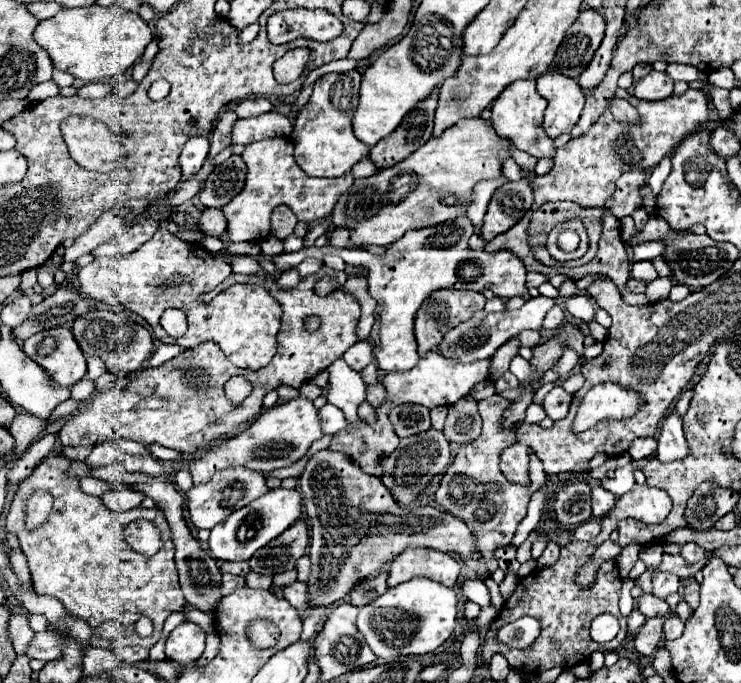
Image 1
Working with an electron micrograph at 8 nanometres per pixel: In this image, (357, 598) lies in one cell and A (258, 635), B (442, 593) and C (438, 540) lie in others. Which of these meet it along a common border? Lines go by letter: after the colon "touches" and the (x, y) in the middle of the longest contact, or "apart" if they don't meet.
A: apart
B: touches (374, 599)
C: touches (362, 582)

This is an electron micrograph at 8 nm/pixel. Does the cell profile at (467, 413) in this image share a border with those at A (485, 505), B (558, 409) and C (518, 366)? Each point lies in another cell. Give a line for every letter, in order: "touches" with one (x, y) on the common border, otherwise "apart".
A: touches (481, 425)
B: apart
C: apart

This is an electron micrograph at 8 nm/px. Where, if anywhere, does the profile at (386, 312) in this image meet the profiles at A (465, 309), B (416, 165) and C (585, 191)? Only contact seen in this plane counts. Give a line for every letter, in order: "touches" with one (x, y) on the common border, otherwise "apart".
A: touches (424, 300)
B: touches (426, 227)
C: touches (508, 251)

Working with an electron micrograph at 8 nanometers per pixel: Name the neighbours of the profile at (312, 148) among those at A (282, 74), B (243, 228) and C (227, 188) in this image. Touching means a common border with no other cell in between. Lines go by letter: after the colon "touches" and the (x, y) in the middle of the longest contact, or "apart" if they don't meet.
A: apart
B: touches (304, 171)
C: apart

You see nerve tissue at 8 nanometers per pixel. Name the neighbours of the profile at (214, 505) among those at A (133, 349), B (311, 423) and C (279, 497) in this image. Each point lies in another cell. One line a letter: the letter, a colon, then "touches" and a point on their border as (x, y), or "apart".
A: apart
B: touches (206, 481)
C: touches (240, 508)

